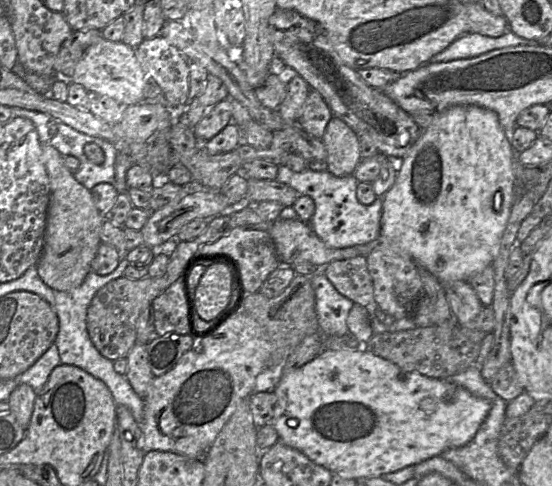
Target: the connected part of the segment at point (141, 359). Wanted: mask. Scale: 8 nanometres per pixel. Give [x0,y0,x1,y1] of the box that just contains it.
[125,343,155,399]

